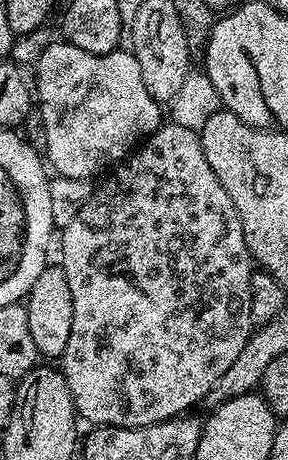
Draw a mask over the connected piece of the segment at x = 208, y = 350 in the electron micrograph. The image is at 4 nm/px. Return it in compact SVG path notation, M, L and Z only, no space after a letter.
M171 122L161 123L151 136L127 159L115 165L99 183L93 187L86 206L74 214L74 222L63 228L58 236L58 263L66 270L70 294L74 298L74 326L70 326L70 342L66 342L62 371L76 407L76 415L81 421L89 420L89 425L106 428L141 428L163 420L172 420L175 416L183 416L195 409L192 407L205 399L211 388L222 378L222 374L233 365L238 354L242 353L242 348L254 331L250 318L250 278L254 271L254 261L248 253L246 238L242 234L238 210L234 210L230 194L226 194L222 182L218 182L218 174L210 170L210 162L206 162L206 154L202 154L199 131Z

